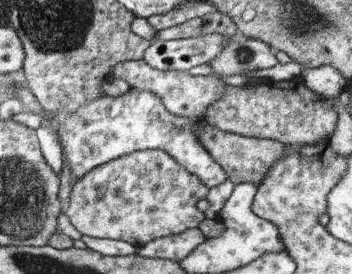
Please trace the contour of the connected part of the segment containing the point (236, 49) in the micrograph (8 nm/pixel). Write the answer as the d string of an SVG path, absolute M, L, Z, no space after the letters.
M237 32L228 44L210 61L210 66L221 75L254 72L270 68L276 63L272 48L265 42L245 37Z

